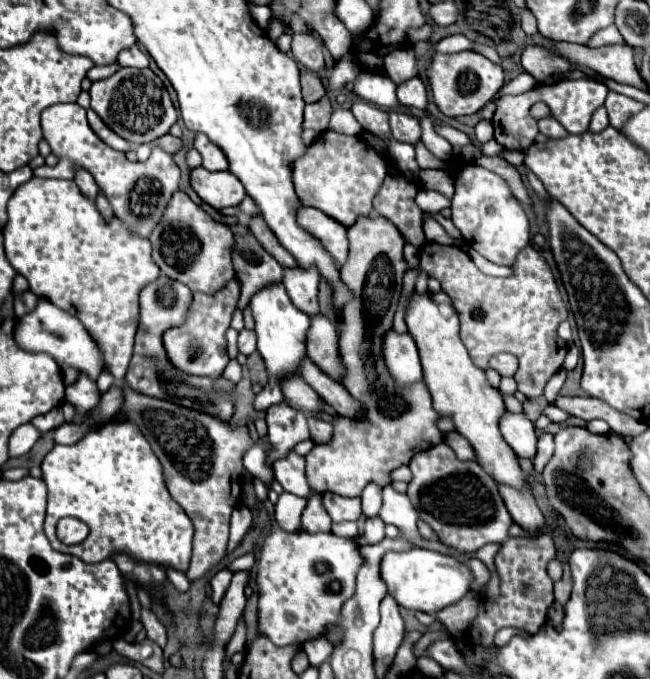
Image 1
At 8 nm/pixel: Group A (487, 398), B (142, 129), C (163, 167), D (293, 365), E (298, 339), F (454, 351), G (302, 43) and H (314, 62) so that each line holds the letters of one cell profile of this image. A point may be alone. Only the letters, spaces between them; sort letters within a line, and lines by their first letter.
A F
B
C
D E
G H

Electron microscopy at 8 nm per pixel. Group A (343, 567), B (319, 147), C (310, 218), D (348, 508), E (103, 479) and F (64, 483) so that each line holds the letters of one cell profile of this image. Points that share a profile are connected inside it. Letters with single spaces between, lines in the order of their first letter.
A
B
C
D
E F

